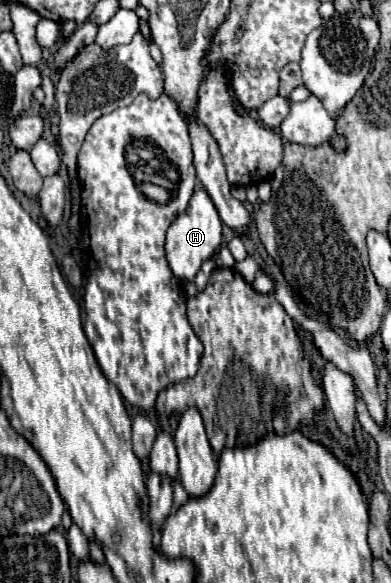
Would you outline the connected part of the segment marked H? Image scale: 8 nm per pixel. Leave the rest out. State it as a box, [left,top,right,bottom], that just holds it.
[166,190,222,282]

